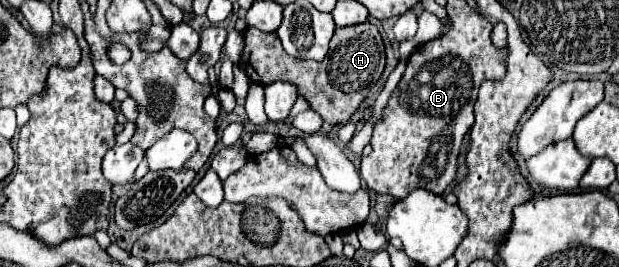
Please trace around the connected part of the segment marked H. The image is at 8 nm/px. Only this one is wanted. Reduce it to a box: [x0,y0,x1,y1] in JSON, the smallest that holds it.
[240,23,384,125]

